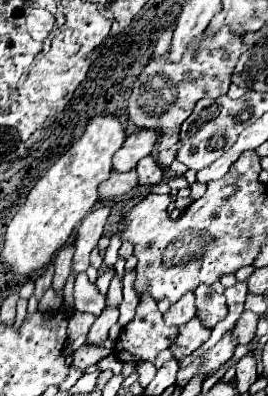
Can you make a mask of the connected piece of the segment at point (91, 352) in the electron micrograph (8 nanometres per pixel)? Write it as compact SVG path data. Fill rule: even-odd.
M106 339L102 345L88 345L88 343L84 343L82 347L78 347L78 349L74 351L72 365L74 365L76 369L84 371L86 367L96 365L100 359L104 359L106 355L110 355L110 353L112 353L112 347L114 347L114 343L112 343L110 339Z

